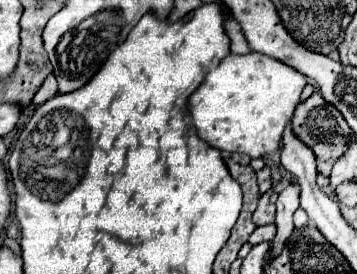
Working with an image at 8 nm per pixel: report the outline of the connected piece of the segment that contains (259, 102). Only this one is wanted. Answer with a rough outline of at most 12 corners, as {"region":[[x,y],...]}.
{"region":[[228,54],[190,96],[198,136],[222,152],[280,148],[306,76]]}

